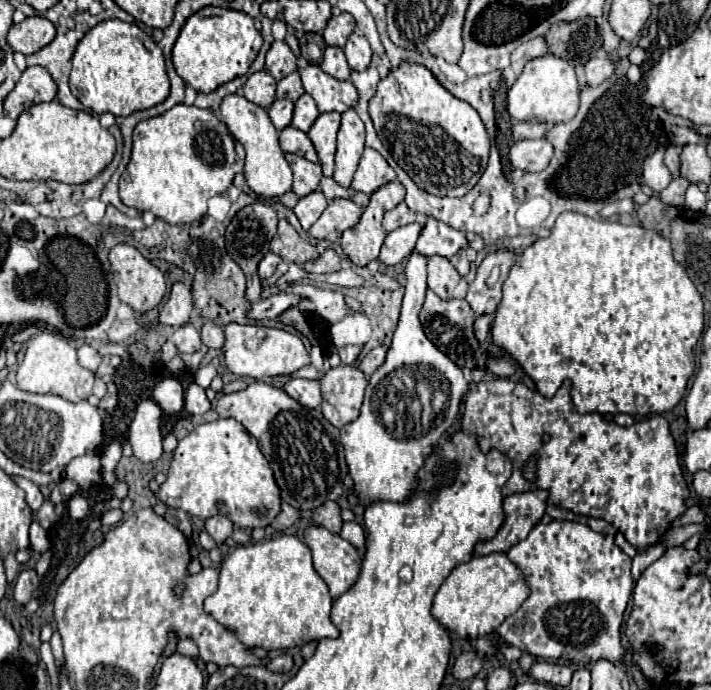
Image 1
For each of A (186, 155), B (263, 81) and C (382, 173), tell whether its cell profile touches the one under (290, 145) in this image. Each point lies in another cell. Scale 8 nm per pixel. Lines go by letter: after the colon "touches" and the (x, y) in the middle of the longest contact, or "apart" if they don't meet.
A: apart
B: apart
C: apart

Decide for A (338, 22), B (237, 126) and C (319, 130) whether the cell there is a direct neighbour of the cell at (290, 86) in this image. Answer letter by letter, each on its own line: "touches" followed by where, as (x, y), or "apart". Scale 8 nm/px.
A: apart
B: apart
C: apart

